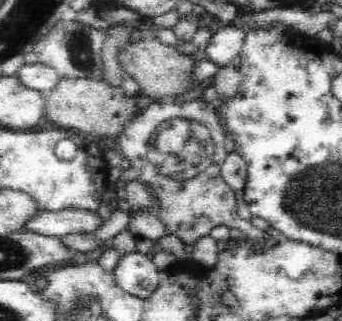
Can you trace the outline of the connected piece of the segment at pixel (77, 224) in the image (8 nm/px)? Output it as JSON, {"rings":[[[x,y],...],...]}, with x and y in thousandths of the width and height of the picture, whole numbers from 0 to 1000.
{"rings":[[[184,639],[178,648],[120,648],[67,713],[132,735],[175,738],[208,726],[257,726],[298,695],[301,685],[289,685],[275,664]]]}

